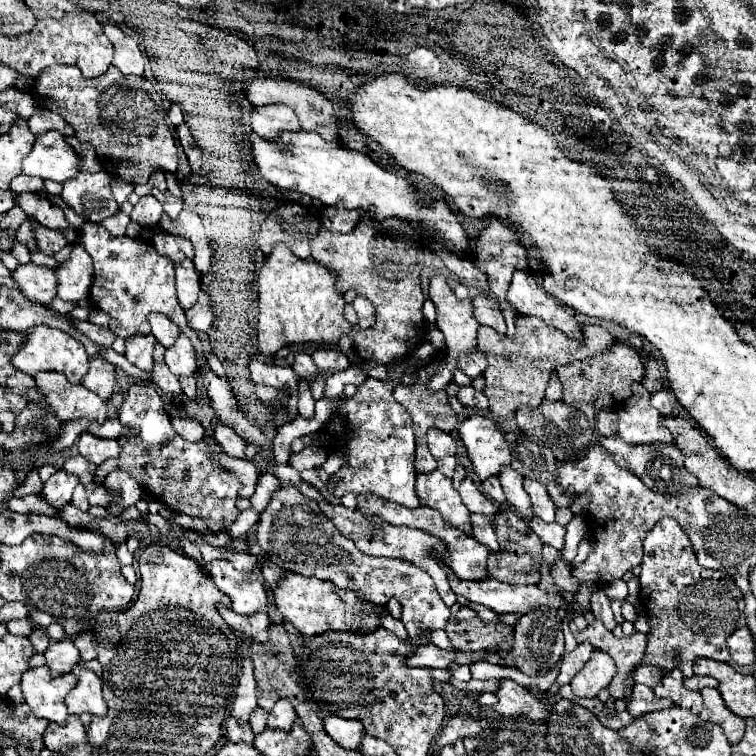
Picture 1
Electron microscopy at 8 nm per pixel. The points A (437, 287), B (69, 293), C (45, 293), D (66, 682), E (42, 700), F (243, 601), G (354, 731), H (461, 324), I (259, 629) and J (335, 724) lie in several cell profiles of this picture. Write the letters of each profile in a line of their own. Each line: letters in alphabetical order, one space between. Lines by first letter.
A H
B
C
D E
F
G J
I

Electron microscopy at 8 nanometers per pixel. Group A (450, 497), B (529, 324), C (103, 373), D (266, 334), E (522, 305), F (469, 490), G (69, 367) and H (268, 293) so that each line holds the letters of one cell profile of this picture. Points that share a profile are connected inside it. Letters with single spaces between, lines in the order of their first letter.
A
B
C
D H
E
F
G

